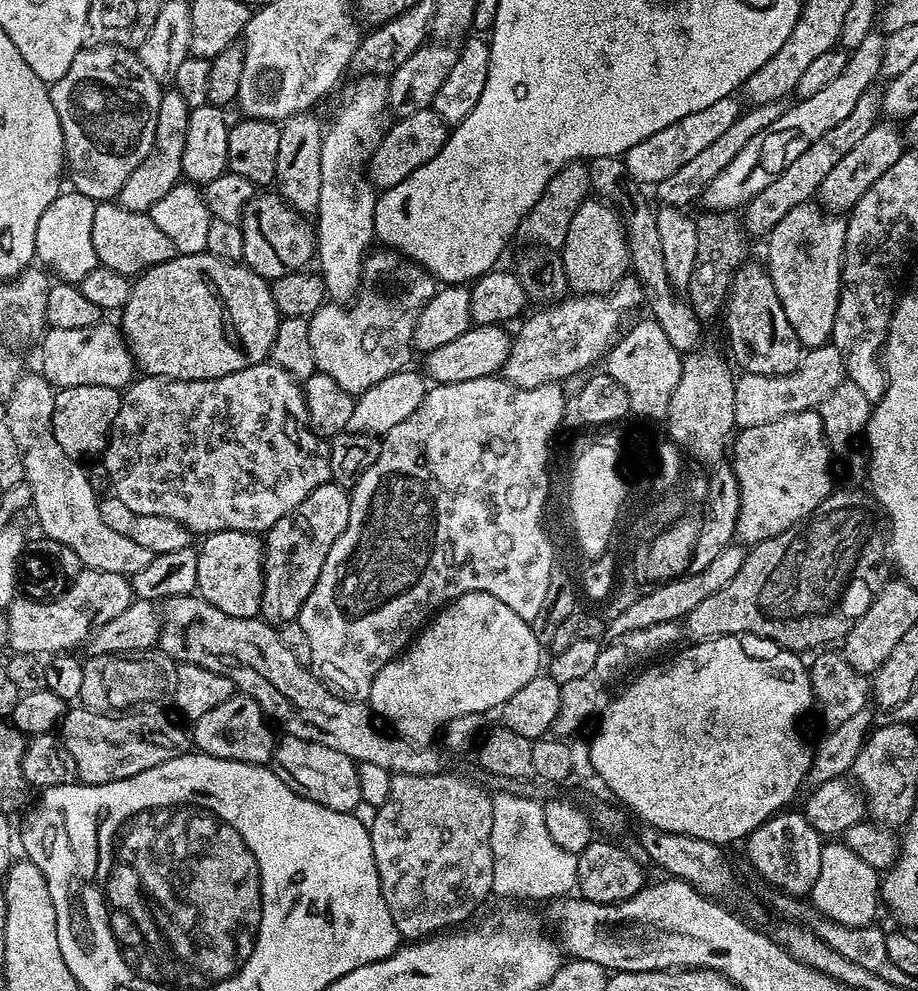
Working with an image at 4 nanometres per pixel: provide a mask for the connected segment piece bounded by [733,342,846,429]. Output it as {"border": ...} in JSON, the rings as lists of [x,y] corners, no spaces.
{"border":[[[832,343],[807,349],[800,357],[800,364],[788,375],[768,376],[741,373],[734,381],[735,422],[739,429],[765,425],[786,414],[817,409],[824,399],[845,381],[841,354]]]}

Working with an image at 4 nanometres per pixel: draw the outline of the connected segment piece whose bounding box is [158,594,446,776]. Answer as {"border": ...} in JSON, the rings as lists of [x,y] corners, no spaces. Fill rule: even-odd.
{"border":[[[199,594],[172,596],[162,604],[158,648],[165,652],[163,655],[167,659],[202,666],[202,670],[212,670],[214,674],[224,674],[226,678],[230,678],[233,689],[254,698],[258,706],[262,706],[265,716],[269,721],[275,722],[278,728],[280,723],[281,733],[294,738],[306,738],[306,742],[322,742],[322,746],[330,746],[330,750],[342,750],[342,754],[346,754],[357,764],[371,762],[397,776],[435,776],[436,773],[445,771],[445,753],[439,747],[417,746],[402,736],[389,734],[378,723],[367,703],[337,696],[324,681],[316,677],[315,672],[300,664],[298,658],[294,658],[294,654],[290,654],[290,650],[282,646],[279,631],[263,618],[234,618],[230,614],[222,614],[218,606],[210,606],[210,602],[203,600]]]}

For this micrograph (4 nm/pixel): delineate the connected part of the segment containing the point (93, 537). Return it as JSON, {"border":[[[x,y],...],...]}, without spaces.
{"border":[[[33,370],[32,373],[21,375],[19,382],[14,386],[10,398],[6,402],[6,418],[10,422],[10,430],[14,433],[14,442],[18,442],[18,450],[22,454],[24,478],[32,488],[31,511],[36,511],[40,519],[40,528],[45,537],[78,554],[84,568],[106,570],[110,574],[122,574],[132,577],[138,570],[143,570],[152,561],[152,552],[136,544],[132,536],[118,534],[118,530],[110,530],[100,513],[98,492],[91,488],[88,481],[88,472],[81,461],[74,460],[70,454],[58,446],[58,438],[54,438],[52,419],[54,418],[54,398],[57,389],[53,388],[43,374]]]}

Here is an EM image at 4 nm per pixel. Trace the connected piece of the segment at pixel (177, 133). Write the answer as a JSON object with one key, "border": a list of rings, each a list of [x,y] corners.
{"border":[[[164,90],[160,93],[158,102],[158,126],[154,146],[150,154],[134,169],[134,174],[126,178],[118,197],[118,203],[126,210],[146,212],[163,198],[176,184],[182,180],[182,149],[186,146],[186,122],[188,121],[189,109],[182,99],[182,94],[174,90]]]}

